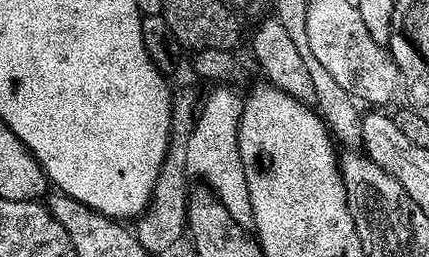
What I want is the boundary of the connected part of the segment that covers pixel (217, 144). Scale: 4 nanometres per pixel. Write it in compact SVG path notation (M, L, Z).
M216 87L199 104L196 112L196 124L188 138L186 147L186 165L189 176L205 179L207 188L239 224L251 226L253 205L250 204L249 185L246 184L246 171L242 164L242 155L238 150L238 125L241 119L243 98L237 96L228 87Z

